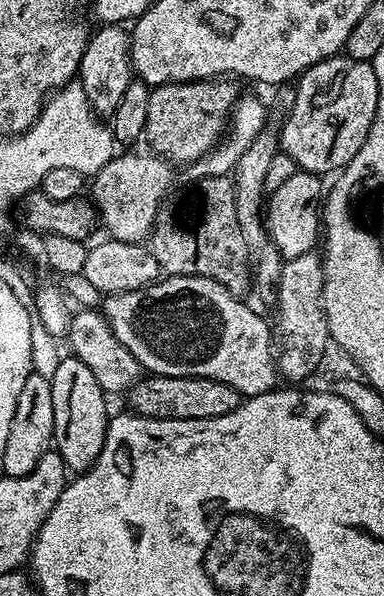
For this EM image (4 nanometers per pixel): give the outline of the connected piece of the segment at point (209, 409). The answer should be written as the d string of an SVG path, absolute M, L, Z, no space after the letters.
M150 375L143 377L130 388L129 410L136 415L149 419L211 419L224 417L224 413L232 413L240 402L238 390L232 385L224 385L224 381L212 381L204 377L164 377Z

